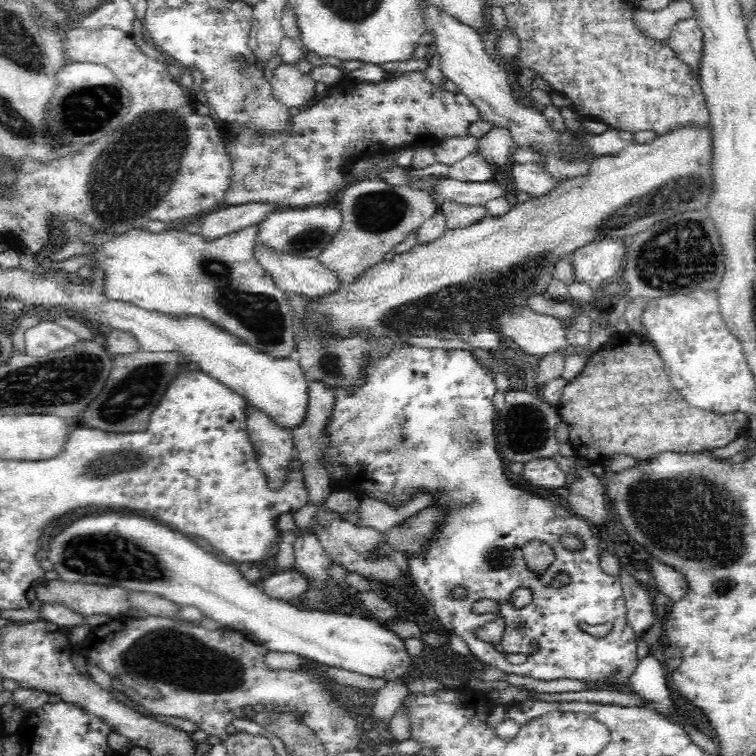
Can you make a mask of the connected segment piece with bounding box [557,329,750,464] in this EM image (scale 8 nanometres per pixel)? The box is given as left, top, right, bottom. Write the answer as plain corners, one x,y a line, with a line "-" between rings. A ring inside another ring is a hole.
616,329
609,341
591,354
580,374
567,381
558,402
557,414
568,425
569,443
576,454
594,464
602,464
613,453
623,453
637,460
646,460
652,454
666,450
698,452
722,448
736,438
746,435
750,428
750,420
746,414
716,415
687,404
674,390
672,381
666,374
663,358
653,342
631,330

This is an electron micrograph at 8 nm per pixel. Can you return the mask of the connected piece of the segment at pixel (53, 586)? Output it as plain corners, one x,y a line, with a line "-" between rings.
44,580
34,592
33,606
38,610
46,606
64,606
69,610
77,612
81,616
108,615
109,617
125,616
127,608
126,591
117,586
100,586
86,582
70,582
68,580

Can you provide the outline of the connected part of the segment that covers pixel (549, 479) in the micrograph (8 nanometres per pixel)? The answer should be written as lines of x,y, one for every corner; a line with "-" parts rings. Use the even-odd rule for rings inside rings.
532,458
525,462
517,473
520,474
520,480
530,486
552,489
565,486
565,472
552,458

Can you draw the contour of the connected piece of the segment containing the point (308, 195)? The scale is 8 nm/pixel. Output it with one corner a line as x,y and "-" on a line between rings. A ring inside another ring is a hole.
408,71
393,79
383,79
368,85
356,85
346,77
327,88
327,97
312,106
301,107
300,112
294,116
289,115
287,126
282,129
264,131
248,125
230,128
217,121
216,130
226,148
231,165
222,203
224,207
250,202
270,202
284,208
299,209
330,205
337,201
338,196
351,182
351,168
358,162
378,154
389,156
394,150
418,147
433,149
454,138
472,138
474,135
470,128
485,120
481,110
466,94
439,90
419,71

